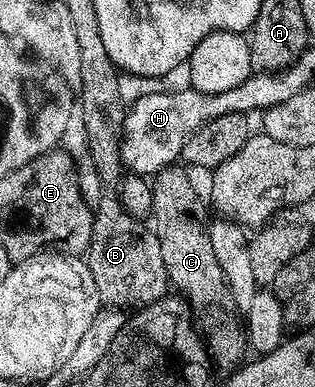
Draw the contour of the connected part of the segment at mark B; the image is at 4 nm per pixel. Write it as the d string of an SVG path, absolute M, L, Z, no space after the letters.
M102 193L99 204L95 207L93 215L93 239L89 241L87 261L91 275L95 278L96 291L99 292L99 300L105 308L140 308L157 302L160 298L170 293L167 268L163 264L163 252L159 248L159 240L156 233L141 234L142 223L133 218L124 210L116 193Z

